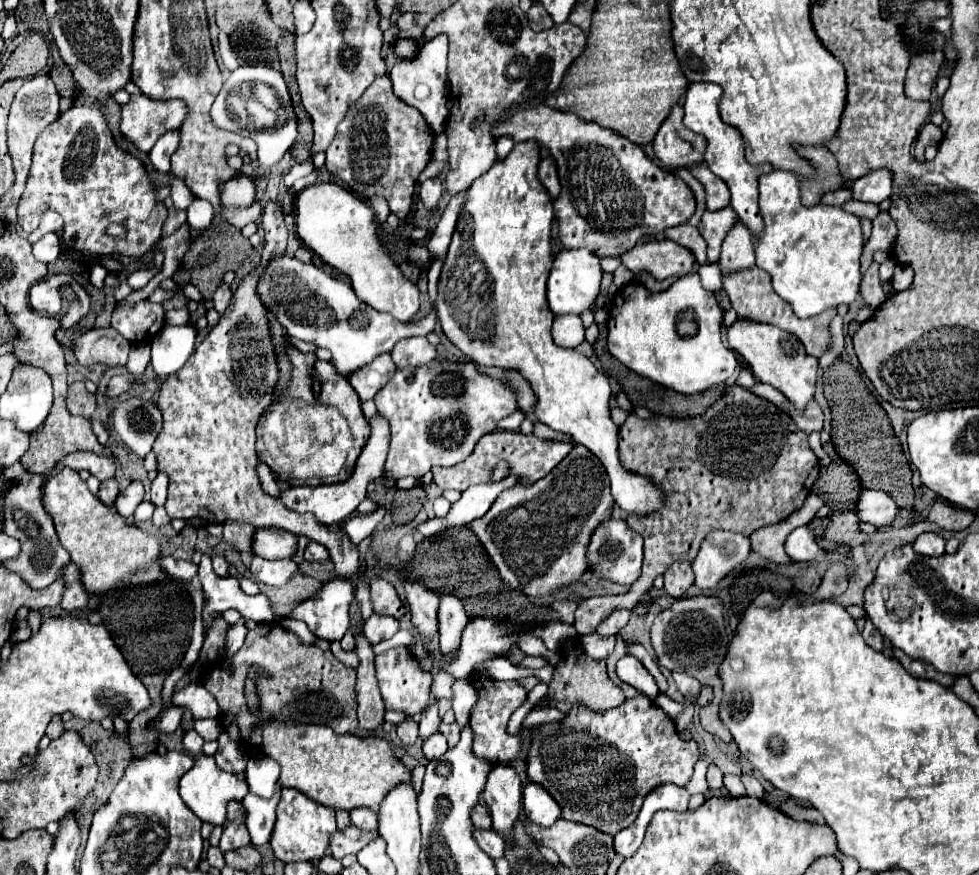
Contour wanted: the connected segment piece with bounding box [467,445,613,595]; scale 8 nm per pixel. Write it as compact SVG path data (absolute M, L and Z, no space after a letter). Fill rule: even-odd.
M575 445L573 451L555 467L547 477L529 485L505 489L493 503L493 507L467 527L479 537L487 553L491 555L501 579L527 595L547 595L577 581L587 569L587 547L593 531L611 519L613 497L609 493L609 479L605 467L583 445Z

